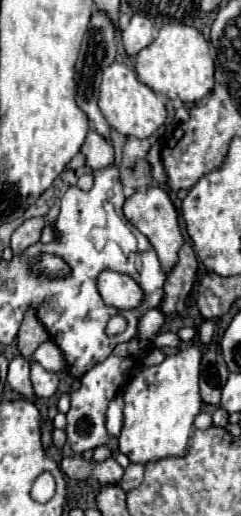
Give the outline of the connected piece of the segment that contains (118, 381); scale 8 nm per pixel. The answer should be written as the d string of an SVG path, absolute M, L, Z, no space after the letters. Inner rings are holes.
M150 309L140 319L136 339L132 339L128 343L120 343L118 347L114 347L114 351L102 363L94 365L90 371L86 371L86 375L80 377L80 389L72 391L72 407L66 413L66 417L68 417L66 435L68 435L68 445L72 447L72 451L76 451L76 453L92 451L92 449L96 449L100 445L106 445L110 441L110 435L106 431L108 403L114 399L114 395L124 391L124 387L130 381L130 377L128 377L130 369L134 365L138 365L138 361L134 361L134 359L142 359L150 351L150 339L160 331L162 323L164 323L162 311L160 309Z

